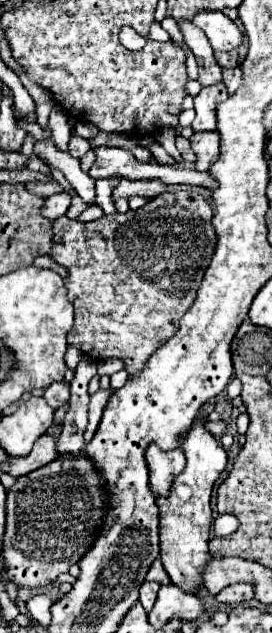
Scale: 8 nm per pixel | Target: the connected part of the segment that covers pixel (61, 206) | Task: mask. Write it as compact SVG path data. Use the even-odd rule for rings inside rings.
M61 191L61 193L55 193L55 195L45 199L45 203L41 207L41 213L49 219L57 219L59 215L67 213L69 205L71 205L71 195L67 191Z

